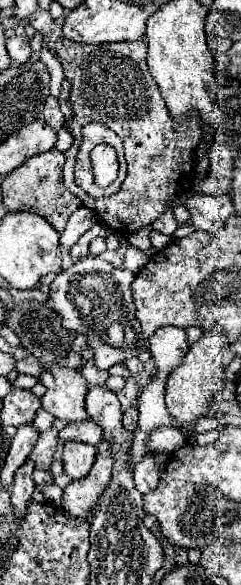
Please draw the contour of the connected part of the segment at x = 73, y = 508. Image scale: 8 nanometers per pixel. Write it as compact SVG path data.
M101 442L95 454L95 464L91 466L89 474L81 480L71 482L63 490L63 498L59 502L61 512L69 518L87 520L101 492L105 490L109 478L111 478L111 460L107 458L107 444Z

